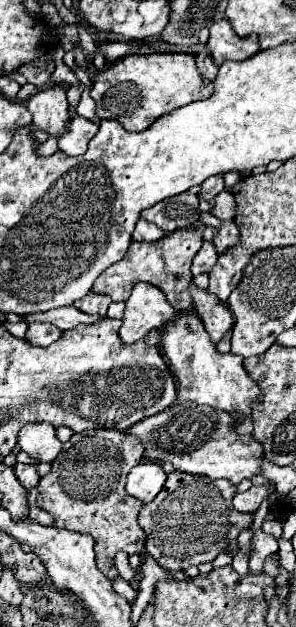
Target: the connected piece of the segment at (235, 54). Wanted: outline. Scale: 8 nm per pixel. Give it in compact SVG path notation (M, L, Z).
M226 18L212 24L208 46L210 46L214 62L218 66L226 60L246 60L248 56L252 56L260 50L256 36L254 38L240 38L232 30L232 26Z

